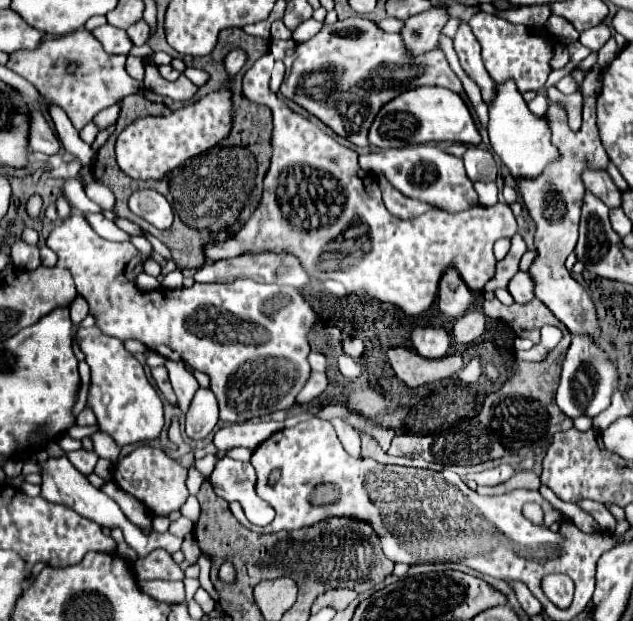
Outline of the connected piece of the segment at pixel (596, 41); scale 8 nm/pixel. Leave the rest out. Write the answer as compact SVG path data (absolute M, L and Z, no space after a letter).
M600 23L600 25L584 31L578 41L580 41L584 47L588 47L590 51L600 51L600 47L602 47L610 37L612 37L610 27L604 25L604 23Z

